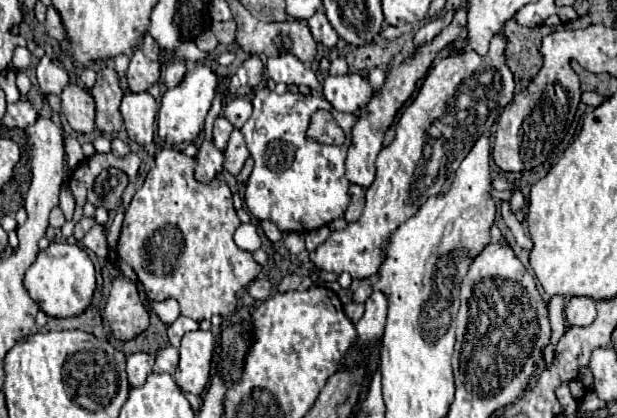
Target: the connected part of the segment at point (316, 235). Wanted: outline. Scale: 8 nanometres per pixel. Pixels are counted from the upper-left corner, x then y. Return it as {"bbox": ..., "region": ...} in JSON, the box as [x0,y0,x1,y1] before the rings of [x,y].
{"bbox":[307,226,331,250],"region":[[[323,226],[323,228],[307,232],[307,250],[315,250],[319,244],[323,244],[329,238],[329,234],[331,234],[329,226]]]}

